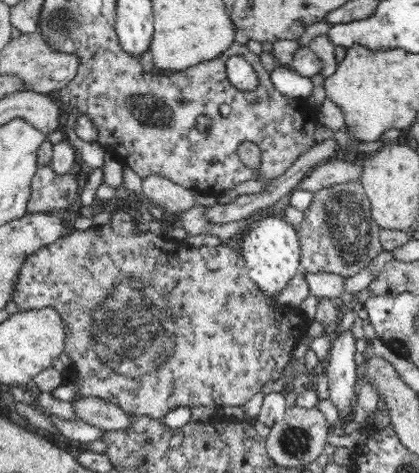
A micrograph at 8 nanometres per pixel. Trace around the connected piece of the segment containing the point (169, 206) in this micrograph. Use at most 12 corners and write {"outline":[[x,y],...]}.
{"outline":[[159,174],[141,180],[143,194],[167,214],[196,205],[196,192]]}

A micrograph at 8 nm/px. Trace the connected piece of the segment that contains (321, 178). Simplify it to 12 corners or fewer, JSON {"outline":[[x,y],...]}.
{"outline":[[327,160],[310,170],[294,190],[316,193],[358,181],[363,161]]}

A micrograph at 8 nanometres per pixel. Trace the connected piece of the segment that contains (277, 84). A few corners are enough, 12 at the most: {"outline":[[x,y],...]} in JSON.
{"outline":[[288,66],[269,77],[285,97],[306,100],[314,90],[310,77]]}

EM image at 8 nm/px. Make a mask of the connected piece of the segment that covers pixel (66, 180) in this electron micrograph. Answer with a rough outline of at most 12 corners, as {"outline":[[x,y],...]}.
{"outline":[[38,167],[26,212],[63,213],[79,199],[74,171]]}

